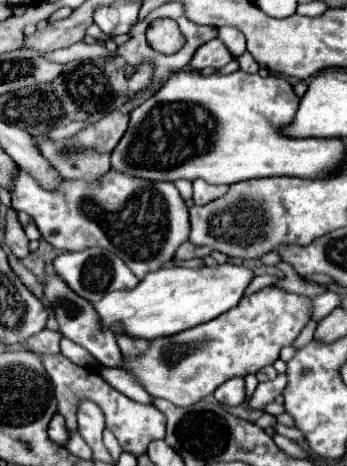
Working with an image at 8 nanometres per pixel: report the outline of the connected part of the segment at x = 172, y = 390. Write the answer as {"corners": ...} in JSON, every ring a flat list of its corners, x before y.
{"corners":[[266,286,250,296,244,296,236,308,224,312,224,316,216,320,198,324,196,328,184,330,178,336,166,336,166,338,160,336,160,340,150,340,150,348,148,352,144,352,144,356,136,356,136,360,128,360,128,356,124,356,124,364,120,364,120,368,134,374,136,382,142,384,150,396,164,398,176,406,192,406,202,398,206,398,208,394,212,394,226,380,236,376,244,378,246,374,256,374,260,368,274,364,280,356,280,350,284,346,290,346,298,338,298,334,310,322,310,318,312,318,310,298,286,292,276,286]]}

